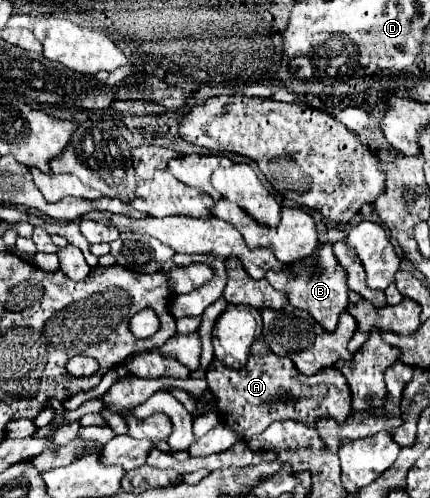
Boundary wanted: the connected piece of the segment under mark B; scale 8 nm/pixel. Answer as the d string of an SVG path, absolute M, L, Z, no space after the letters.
M330 242L320 244L320 248L310 258L302 262L294 262L292 274L296 278L282 272L268 272L266 280L276 290L282 290L294 308L308 312L324 330L332 332L338 324L340 314L346 310L346 304L348 304L348 286L344 280L344 270L338 266L338 260L332 254L332 244Z

